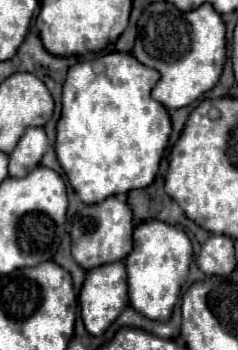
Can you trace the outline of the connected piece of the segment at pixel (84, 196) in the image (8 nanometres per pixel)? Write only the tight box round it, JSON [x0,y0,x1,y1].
[56,52,172,204]

